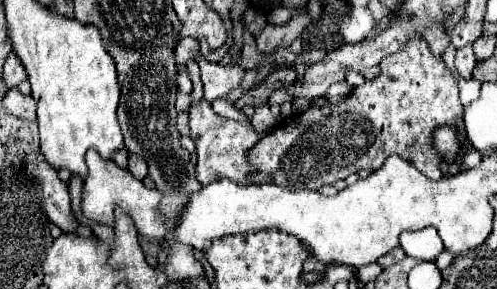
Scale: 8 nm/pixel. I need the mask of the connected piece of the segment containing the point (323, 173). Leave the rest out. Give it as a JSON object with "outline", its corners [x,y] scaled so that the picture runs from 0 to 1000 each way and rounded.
{"outline":[[[837,121],[793,190],[781,190],[765,211],[765,260],[732,294],[716,301],[696,343],[688,343],[676,370],[660,356],[652,370],[624,370],[612,391],[567,419],[547,460],[531,467],[511,516],[499,522],[503,564],[551,612],[555,640],[575,647],[584,661],[596,654],[644,654],[648,640],[668,640],[680,619],[696,619],[704,599],[720,599],[728,585],[757,592],[773,571],[785,536],[801,536],[829,564],[841,592],[849,592],[861,619],[885,619],[885,557],[889,536],[873,509],[873,453],[881,439],[905,433],[918,439],[922,412],[930,412],[930,363],[922,343],[922,280],[893,225],[889,197],[873,190],[857,142]]]}

